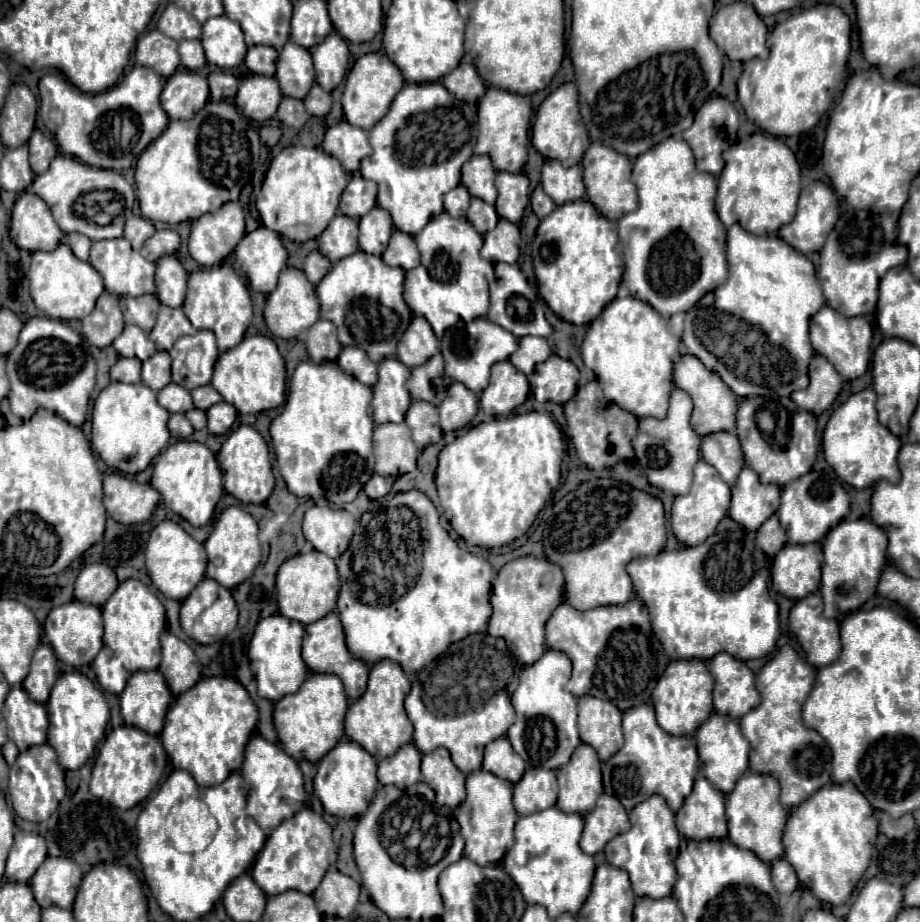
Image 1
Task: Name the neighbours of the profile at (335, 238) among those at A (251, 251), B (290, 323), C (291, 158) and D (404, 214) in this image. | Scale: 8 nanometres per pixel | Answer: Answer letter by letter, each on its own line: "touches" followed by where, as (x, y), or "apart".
A: apart
B: apart
C: touches (326, 226)
D: apart

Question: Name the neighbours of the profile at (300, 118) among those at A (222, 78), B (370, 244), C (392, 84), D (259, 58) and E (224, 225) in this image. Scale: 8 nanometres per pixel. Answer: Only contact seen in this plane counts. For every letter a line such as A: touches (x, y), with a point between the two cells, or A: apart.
A: apart
B: apart
C: apart
D: apart
E: apart

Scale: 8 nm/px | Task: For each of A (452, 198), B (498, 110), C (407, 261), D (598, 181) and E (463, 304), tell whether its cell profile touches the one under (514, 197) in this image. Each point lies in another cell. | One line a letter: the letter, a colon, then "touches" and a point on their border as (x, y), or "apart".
A: apart
B: touches (509, 172)
C: apart
D: apart
E: apart

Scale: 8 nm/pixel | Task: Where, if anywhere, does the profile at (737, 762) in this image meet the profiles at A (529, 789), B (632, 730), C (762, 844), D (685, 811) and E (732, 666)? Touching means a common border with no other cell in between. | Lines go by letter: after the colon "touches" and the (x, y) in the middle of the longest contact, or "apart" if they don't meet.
A: apart
B: touches (697, 753)
C: touches (736, 782)
D: touches (711, 783)
E: touches (725, 715)

